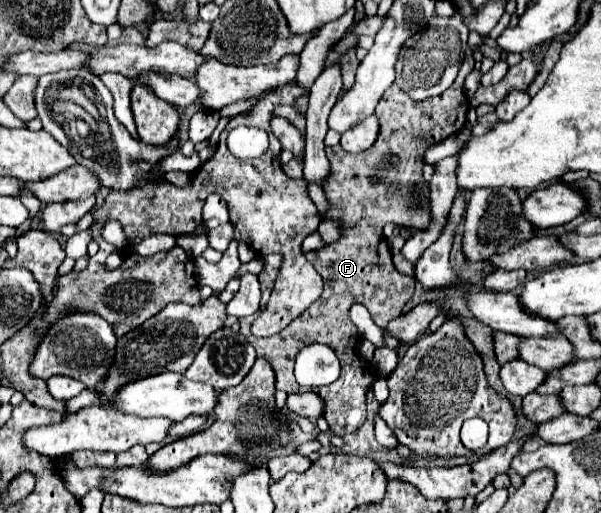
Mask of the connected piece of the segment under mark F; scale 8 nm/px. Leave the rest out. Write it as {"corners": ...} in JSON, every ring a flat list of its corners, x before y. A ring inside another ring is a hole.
{"corners":[[469,52,461,64,459,76,453,86,441,96,423,102,411,100,405,92,397,88,397,84,391,84,377,104,379,136,369,150,361,154,349,154,341,146,325,148,325,154,331,164,329,178,327,182,323,182,323,190,329,200,329,212,321,214,321,218,337,220,341,226,341,238,329,246,305,254,305,258,309,258,309,262,325,280,325,290,321,298,313,302,313,306,309,306,309,310,305,310,301,318,295,318,285,330,269,338,253,338,253,318,239,319,239,332,249,342,253,342,257,356,269,358,269,364,273,366,277,378,277,390,283,390,287,394,303,390,293,376,295,354,303,346,321,342,335,350,337,358,341,360,341,376,333,384,317,388,317,392,327,404,325,420,329,422,331,432,337,436,351,434,365,422,365,388,371,386,375,376,375,368,367,360,357,356,355,348,359,342,359,332,349,320,349,308,353,302,363,302,371,314,377,314,377,326,385,328,389,320,403,314,405,302,413,296,416,281,396,270,387,242,381,241,383,226,387,222,399,224,399,220,403,220,403,226,421,226,421,230,429,226,429,186,425,184,425,206,421,206,421,210,413,210,413,206,409,206,409,190,413,188,413,182,425,182,425,150,463,130,465,114,469,108,467,96,463,92,463,80,473,70,473,64,475,60]]}

